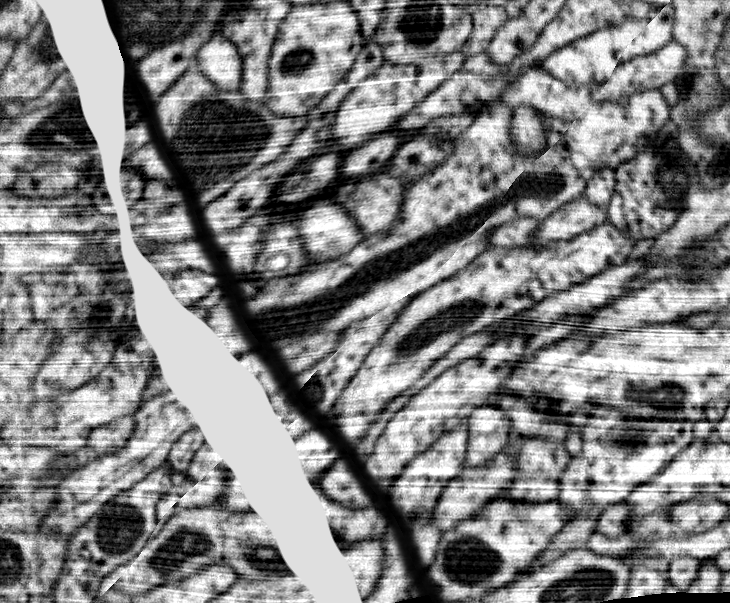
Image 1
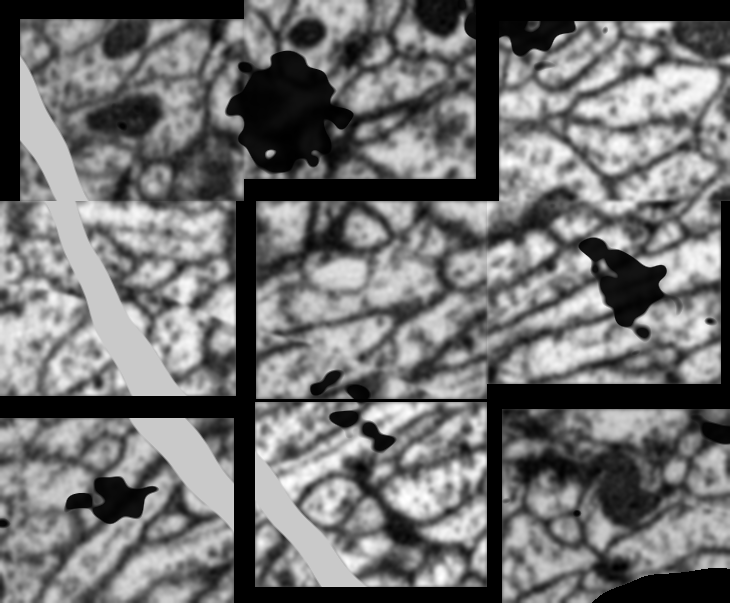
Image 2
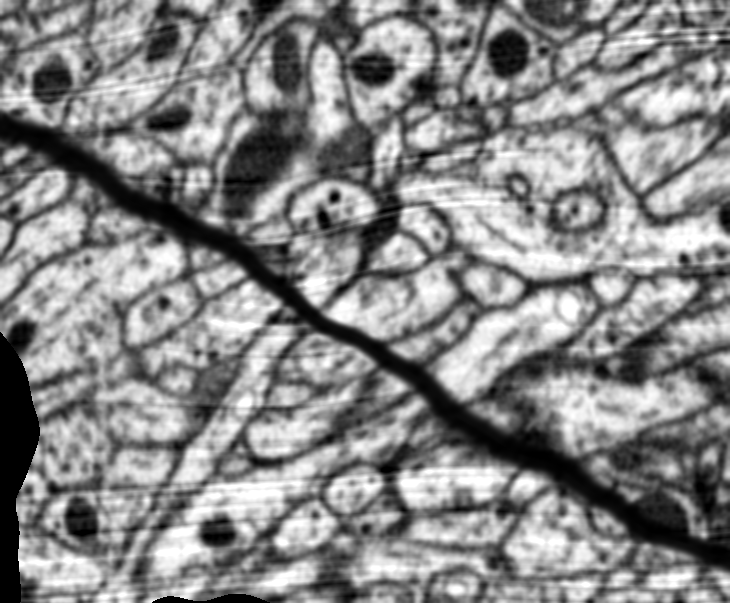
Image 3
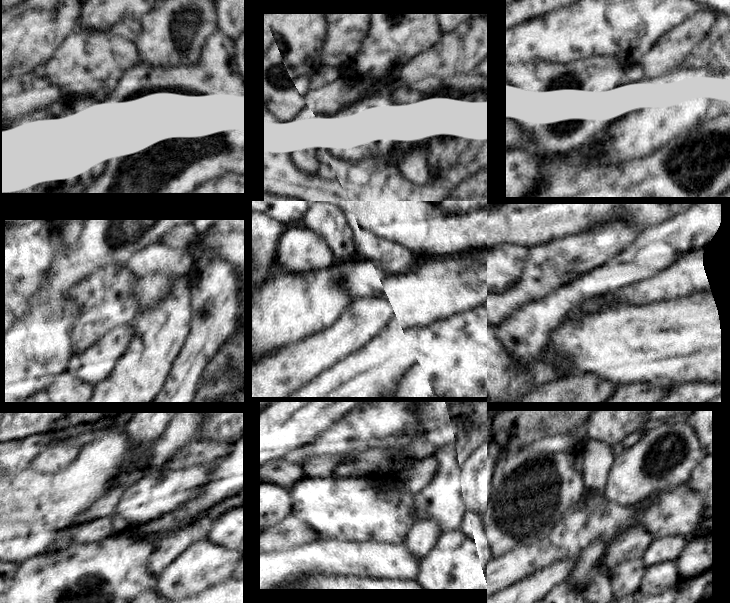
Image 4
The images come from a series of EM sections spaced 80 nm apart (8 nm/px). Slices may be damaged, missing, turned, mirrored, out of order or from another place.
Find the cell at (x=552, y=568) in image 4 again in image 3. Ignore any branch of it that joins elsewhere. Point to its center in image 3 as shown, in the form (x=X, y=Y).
(x=679, y=579)

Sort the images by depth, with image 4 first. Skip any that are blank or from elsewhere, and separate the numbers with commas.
4, 3, 2, 1

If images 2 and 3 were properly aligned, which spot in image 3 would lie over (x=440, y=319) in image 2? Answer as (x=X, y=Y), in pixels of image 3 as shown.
(x=483, y=345)

